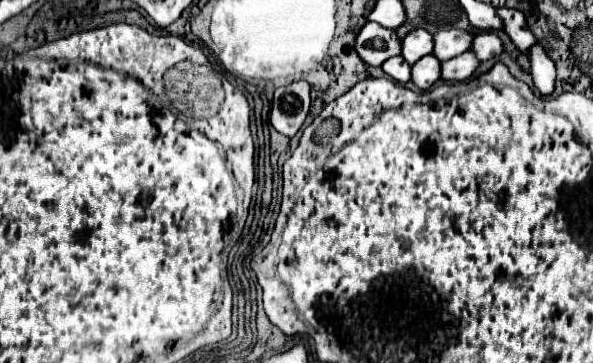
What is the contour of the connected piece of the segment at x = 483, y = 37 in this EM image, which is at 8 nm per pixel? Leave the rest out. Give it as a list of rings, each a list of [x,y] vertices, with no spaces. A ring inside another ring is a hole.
[[[477,33],[471,41],[471,51],[477,55],[479,61],[487,61],[493,57],[499,57],[503,53],[501,39],[493,33]]]

